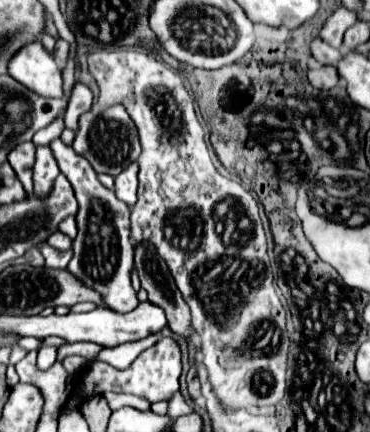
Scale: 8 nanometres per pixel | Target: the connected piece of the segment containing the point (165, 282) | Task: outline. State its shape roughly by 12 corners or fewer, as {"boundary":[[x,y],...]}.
{"boundary":[[151,242],[135,244],[135,268],[169,328],[191,336],[189,308]]}

